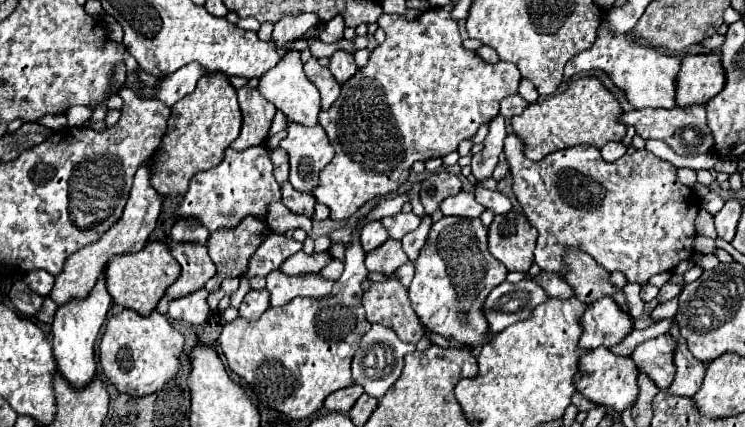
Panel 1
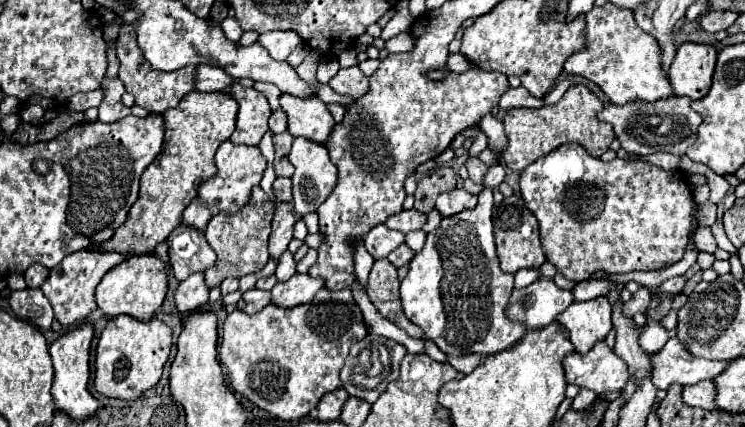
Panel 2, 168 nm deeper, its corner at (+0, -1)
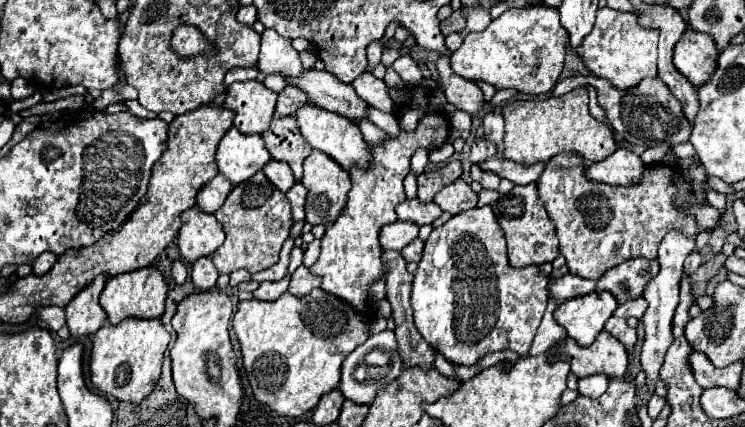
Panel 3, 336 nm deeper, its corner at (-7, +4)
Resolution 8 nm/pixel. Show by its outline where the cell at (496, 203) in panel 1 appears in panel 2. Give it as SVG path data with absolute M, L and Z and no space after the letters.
M468 159L466 161L466 169L470 173L470 179L476 183L476 185L482 185L484 183L484 175L488 171L488 167L480 161L480 159Z

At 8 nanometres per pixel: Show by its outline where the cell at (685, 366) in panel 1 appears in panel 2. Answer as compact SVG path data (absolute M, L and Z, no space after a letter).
M700 381L696 385L684 385L682 387L682 399L684 399L684 403L688 403L692 407L716 409L716 405L712 403L712 395L714 395L712 381Z

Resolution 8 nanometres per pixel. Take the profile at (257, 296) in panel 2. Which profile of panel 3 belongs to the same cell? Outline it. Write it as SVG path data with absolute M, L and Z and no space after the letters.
M289 274L277 282L261 282L261 286L253 292L257 300L277 300L289 286Z

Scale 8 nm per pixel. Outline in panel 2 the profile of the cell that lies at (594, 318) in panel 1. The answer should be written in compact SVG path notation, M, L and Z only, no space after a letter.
M606 297L572 303L558 319L568 331L578 353L588 353L596 341L604 341L612 331L612 305Z

